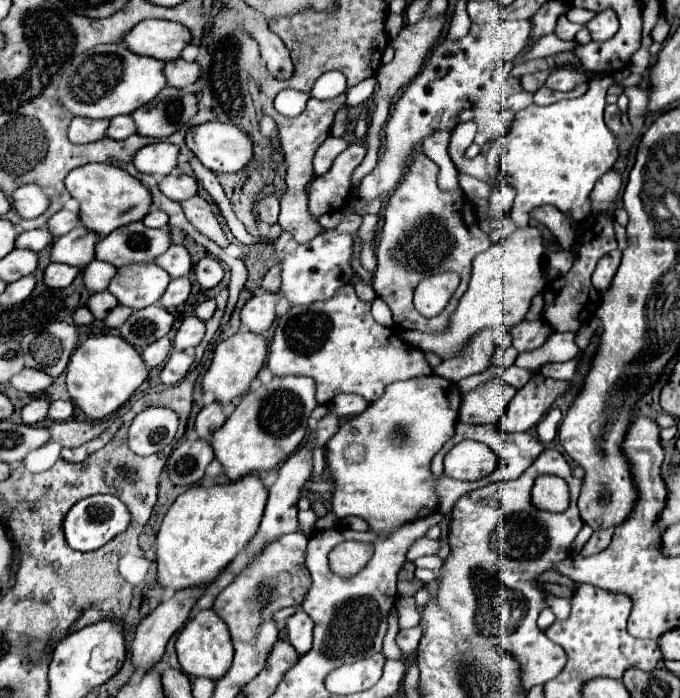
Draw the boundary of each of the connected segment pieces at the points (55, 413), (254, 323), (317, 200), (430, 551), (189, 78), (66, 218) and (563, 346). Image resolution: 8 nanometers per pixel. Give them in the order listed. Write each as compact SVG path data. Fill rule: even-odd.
M52 401L48 409L50 421L66 421L74 411L74 405L70 401Z
M268 291L254 295L240 311L242 325L252 333L264 333L272 325L274 317L276 317L276 313L274 313L276 299L278 297L268 293Z
M354 143L344 149L332 169L320 177L314 177L308 187L308 211L318 219L324 213L340 211L350 193L350 175L366 157L366 145Z
M420 537L408 549L408 555L406 557L408 557L408 561L414 561L414 559L418 559L422 555L434 555L434 553L438 553L438 541L432 541L428 537Z
M172 59L164 63L164 77L172 87L186 87L196 83L200 77L200 65L198 63L188 63L184 59Z
M62 209L62 211L58 211L56 215L52 215L52 217L48 219L46 227L48 227L48 231L52 233L52 237L58 239L58 237L70 233L78 223L80 223L80 219L78 219L76 213L70 213L70 211Z
M552 333L552 337L538 349L526 351L518 355L514 365L522 369L538 369L544 363L552 361L570 361L578 355L578 345L576 345L576 333Z

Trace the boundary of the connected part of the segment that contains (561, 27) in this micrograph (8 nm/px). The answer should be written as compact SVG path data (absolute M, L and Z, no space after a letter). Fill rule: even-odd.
M564 15L558 19L558 25L556 25L556 35L562 39L562 41L572 41L574 35L582 29L584 25L578 25L578 23L570 23Z

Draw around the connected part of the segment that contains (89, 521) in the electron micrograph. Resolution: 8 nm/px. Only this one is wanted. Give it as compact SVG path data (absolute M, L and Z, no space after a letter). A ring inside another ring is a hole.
M90 495L86 499L80 499L72 505L72 509L66 513L62 529L66 535L66 541L76 551L96 551L102 545L106 545L110 539L114 539L118 533L126 531L130 525L130 513L126 505L114 497L114 495Z

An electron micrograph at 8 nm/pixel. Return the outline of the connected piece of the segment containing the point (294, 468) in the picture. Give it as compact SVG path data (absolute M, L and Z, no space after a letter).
M300 447L294 455L290 455L282 465L280 465L280 471L278 471L278 479L276 483L272 485L270 489L270 497L268 497L268 503L266 503L266 511L264 511L264 517L262 517L262 523L256 531L256 535L252 537L250 545L250 559L254 559L262 547L266 543L270 543L272 539L280 537L280 535L286 535L286 533L292 533L300 531L300 521L298 521L298 499L300 499L300 491L302 487L310 481L312 477L312 451L308 447Z

